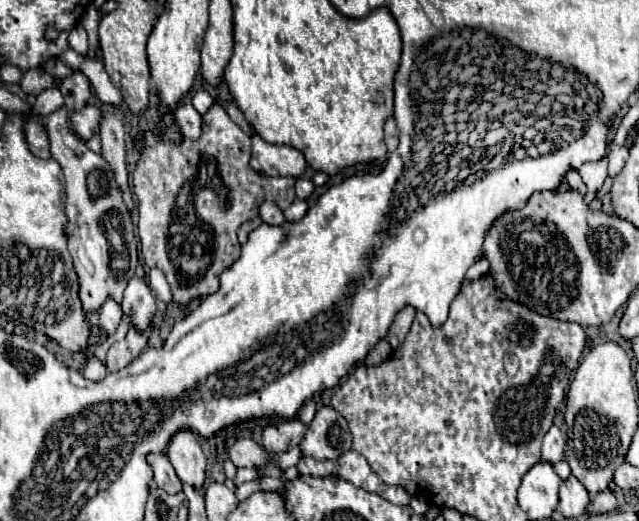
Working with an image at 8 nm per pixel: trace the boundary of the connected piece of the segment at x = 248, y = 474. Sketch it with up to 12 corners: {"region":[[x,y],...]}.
{"region":[[237,469],[235,485],[259,481],[263,475],[255,469]]}

